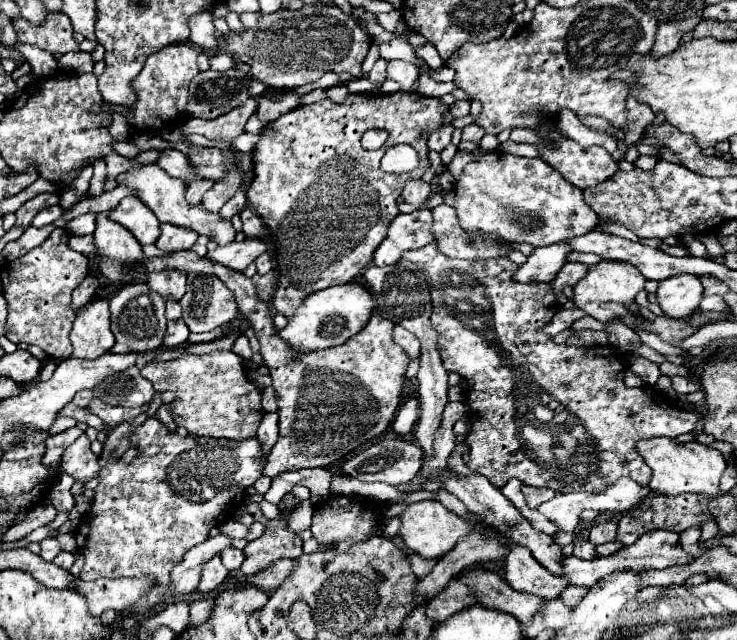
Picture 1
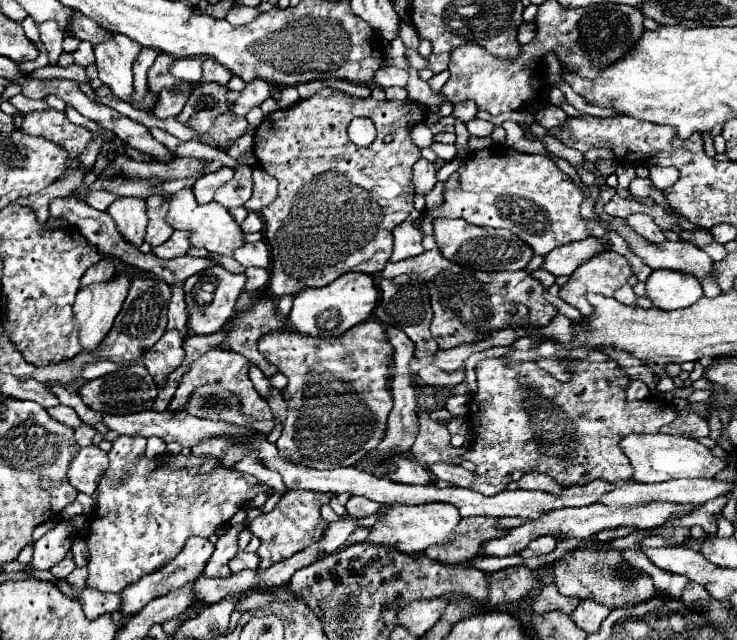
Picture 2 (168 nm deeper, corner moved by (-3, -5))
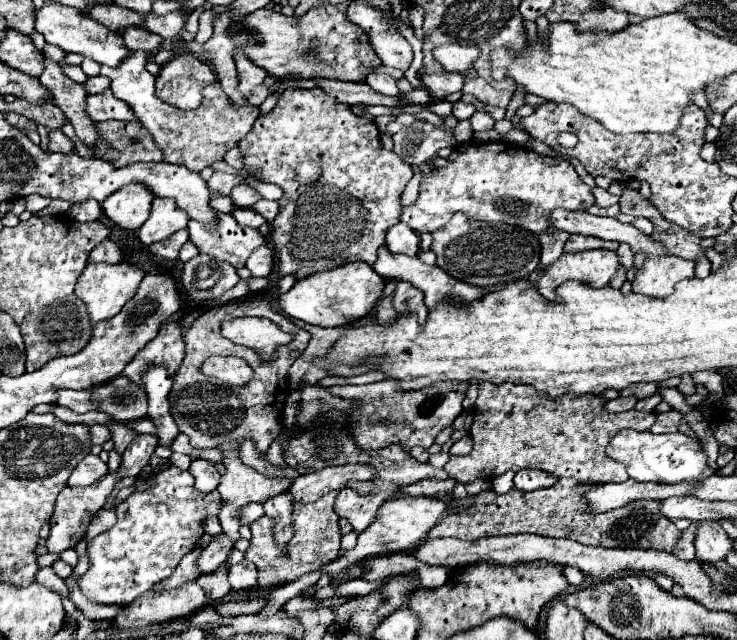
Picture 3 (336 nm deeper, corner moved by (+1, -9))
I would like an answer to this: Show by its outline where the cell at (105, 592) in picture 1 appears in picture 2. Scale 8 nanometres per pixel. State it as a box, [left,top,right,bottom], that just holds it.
[122,537,214,615]

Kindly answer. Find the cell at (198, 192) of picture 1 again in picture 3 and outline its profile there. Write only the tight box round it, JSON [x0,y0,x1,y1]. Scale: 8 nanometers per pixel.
[208,171,244,195]

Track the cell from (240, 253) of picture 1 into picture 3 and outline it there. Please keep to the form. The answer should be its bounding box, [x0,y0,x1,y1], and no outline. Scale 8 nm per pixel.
[246,245,274,277]

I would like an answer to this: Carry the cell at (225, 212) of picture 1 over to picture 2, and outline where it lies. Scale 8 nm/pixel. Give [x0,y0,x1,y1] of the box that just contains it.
[244,167,278,213]

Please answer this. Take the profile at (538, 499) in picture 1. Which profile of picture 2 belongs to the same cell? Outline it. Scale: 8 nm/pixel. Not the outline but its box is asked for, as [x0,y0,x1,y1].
[518,473,562,493]

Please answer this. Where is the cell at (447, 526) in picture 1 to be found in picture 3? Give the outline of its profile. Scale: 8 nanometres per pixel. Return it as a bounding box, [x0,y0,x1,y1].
[326,497,448,575]

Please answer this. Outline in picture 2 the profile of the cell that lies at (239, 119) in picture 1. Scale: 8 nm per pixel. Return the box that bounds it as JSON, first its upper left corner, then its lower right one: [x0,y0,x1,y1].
[232,81,270,117]

